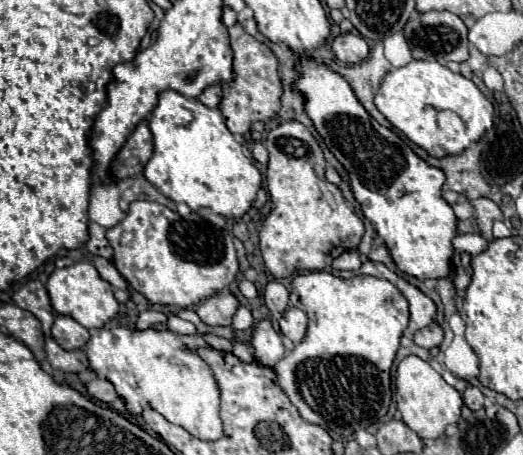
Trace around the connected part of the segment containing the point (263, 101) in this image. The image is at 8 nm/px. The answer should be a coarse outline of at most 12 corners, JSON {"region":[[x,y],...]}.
{"region":[[227,29],[231,81],[221,83],[229,131],[245,135],[279,111],[277,57]]}

